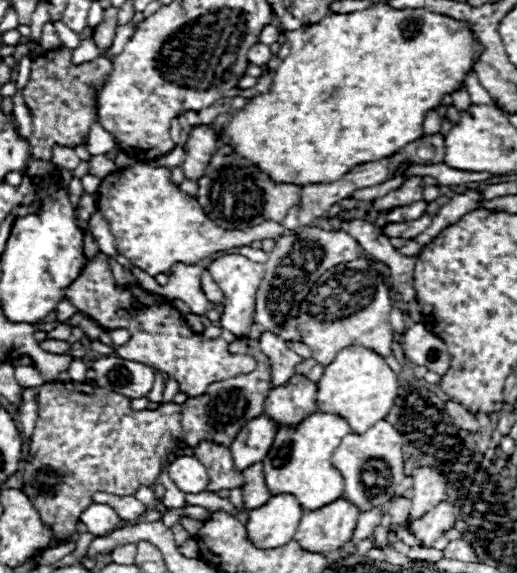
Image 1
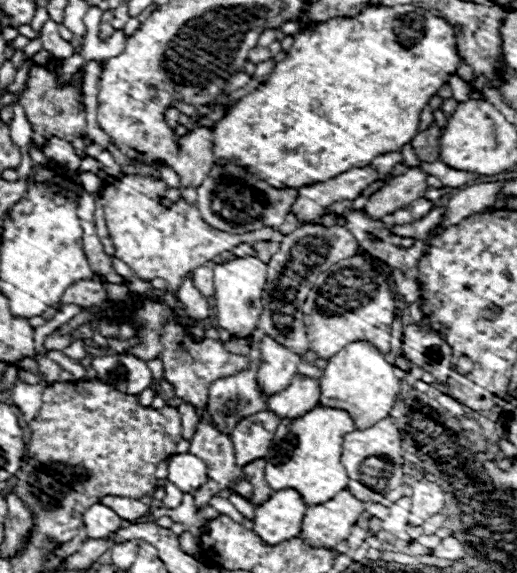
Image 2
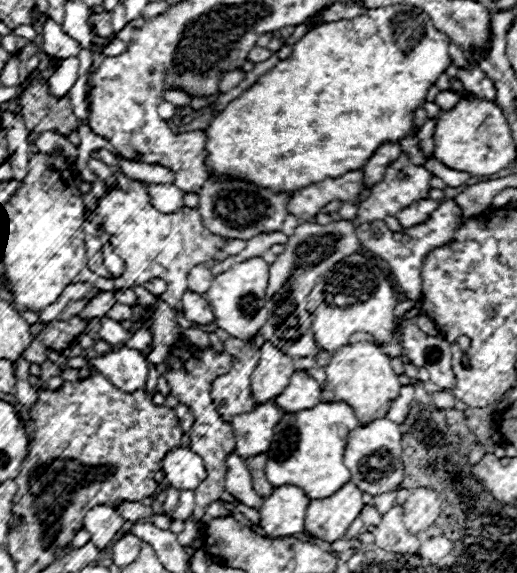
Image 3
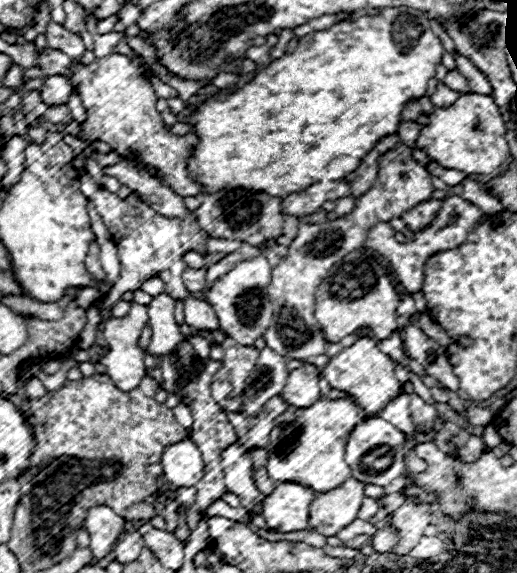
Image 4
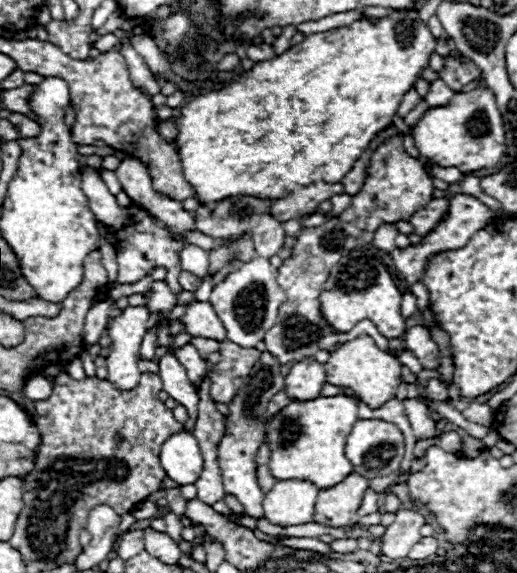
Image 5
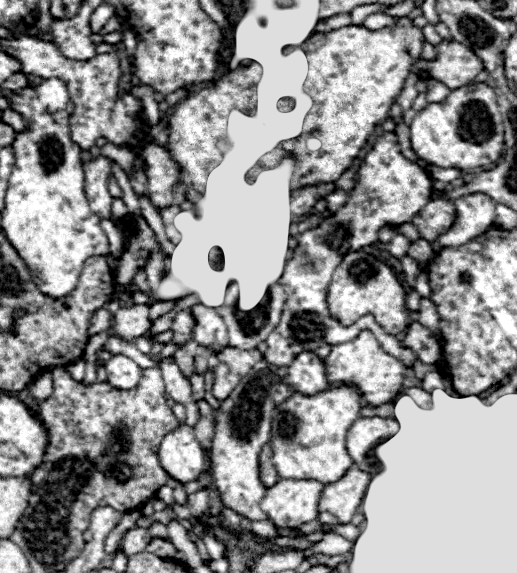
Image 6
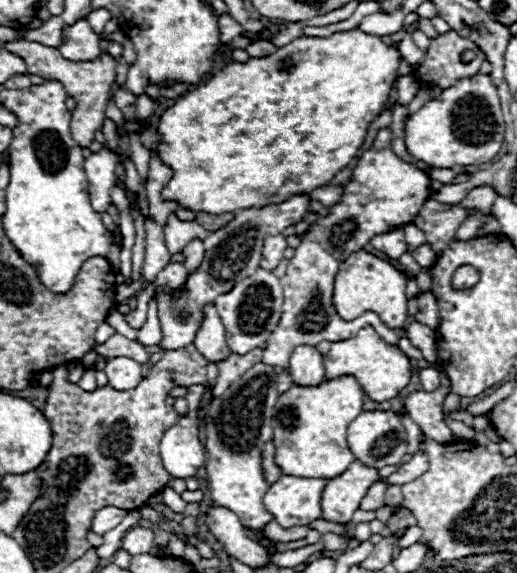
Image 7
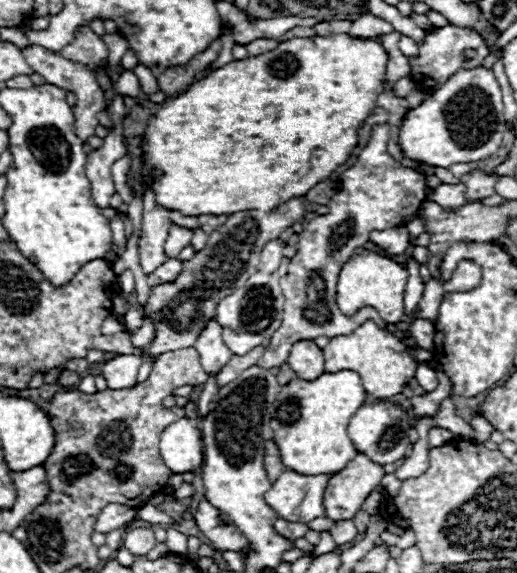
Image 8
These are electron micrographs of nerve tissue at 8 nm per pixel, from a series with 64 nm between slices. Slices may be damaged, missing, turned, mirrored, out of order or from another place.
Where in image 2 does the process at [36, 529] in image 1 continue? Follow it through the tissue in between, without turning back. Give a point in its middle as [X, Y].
[19, 522]

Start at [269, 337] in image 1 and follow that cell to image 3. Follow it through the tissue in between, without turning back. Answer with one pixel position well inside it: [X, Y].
[274, 372]

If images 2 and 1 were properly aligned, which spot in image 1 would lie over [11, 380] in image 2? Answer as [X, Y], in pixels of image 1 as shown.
[11, 380]

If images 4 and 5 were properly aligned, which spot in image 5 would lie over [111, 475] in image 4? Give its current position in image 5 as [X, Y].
[111, 475]

